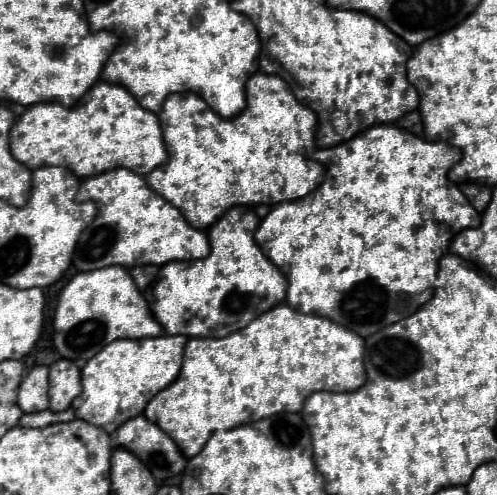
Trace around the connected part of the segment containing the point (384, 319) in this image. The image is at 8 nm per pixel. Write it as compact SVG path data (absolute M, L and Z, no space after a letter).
M374 125L368 131L336 145L330 149L318 149L312 155L316 161L320 161L322 165L326 165L328 175L324 179L324 183L320 187L316 187L314 191L310 191L306 197L290 201L290 203L280 203L276 205L266 219L262 219L258 231L254 233L256 243L260 245L260 249L264 251L264 255L286 275L288 279L288 291L286 291L286 301L290 307L294 307L296 311L304 311L304 313L314 313L314 315L322 315L328 317L352 331L356 331L362 337L374 335L376 331L410 317L412 313L418 311L418 307L422 307L432 295L434 295L434 283L436 283L436 273L438 273L438 261L442 255L448 253L448 241L454 239L456 233L460 233L462 229L468 227L478 227L480 225L480 215L478 211L470 205L470 201L462 195L462 191L448 181L448 171L462 159L460 149L452 147L450 143L444 141L424 141L416 135L412 135L406 129L400 129L396 125Z

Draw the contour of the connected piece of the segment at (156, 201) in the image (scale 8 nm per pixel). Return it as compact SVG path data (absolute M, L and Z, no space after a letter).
M112 169L82 181L78 201L92 199L98 205L98 217L88 225L78 241L74 265L78 271L92 271L108 265L164 265L168 261L202 259L210 251L208 235L188 225L182 213L148 187L142 175L128 169Z

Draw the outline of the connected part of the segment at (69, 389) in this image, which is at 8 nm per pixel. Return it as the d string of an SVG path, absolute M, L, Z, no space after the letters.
M60 359L50 365L50 411L60 413L72 405L72 399L80 395L80 369L70 359Z

